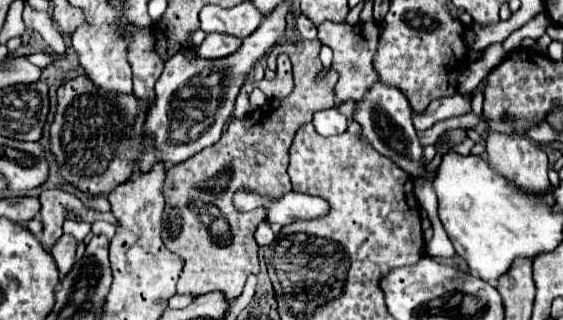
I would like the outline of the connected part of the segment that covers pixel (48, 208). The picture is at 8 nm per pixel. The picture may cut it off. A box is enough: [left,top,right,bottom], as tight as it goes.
[40,190,116,250]

